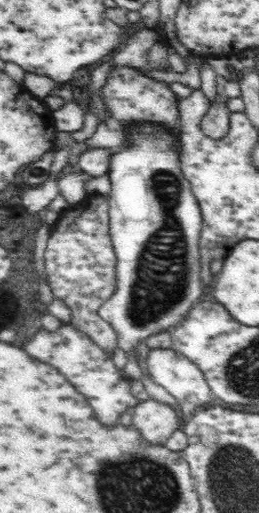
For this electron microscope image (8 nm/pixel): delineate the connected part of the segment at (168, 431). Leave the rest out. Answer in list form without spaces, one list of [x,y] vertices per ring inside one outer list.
[[[152,399],[138,401],[131,413],[133,427],[140,432],[144,440],[154,445],[165,445],[176,430],[182,429],[183,421],[178,409]]]

